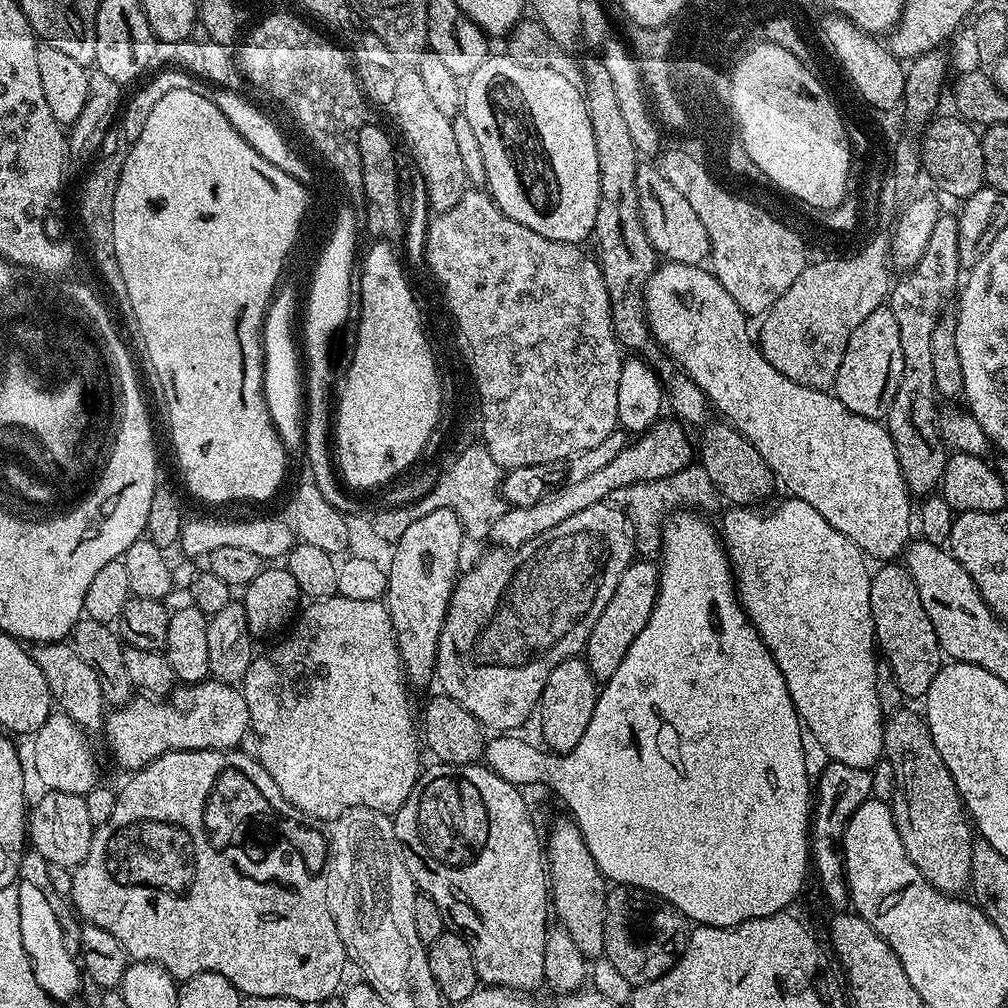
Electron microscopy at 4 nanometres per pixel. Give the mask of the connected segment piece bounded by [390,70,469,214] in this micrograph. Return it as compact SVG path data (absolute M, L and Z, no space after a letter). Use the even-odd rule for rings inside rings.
M419 70L400 72L396 77L394 102L391 111L396 111L396 124L400 127L402 140L410 142L407 155L410 160L420 160L415 169L420 174L425 192L428 195L428 207L433 213L439 214L458 206L469 187L466 170L462 167L462 157L458 154L453 127L453 117L442 114L438 106L431 100L427 87L422 82Z

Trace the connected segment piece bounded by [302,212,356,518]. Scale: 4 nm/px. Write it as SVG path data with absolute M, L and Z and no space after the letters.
M344 212L340 216L340 228L336 228L336 234L332 237L332 243L324 254L323 263L316 273L315 288L306 292L306 303L302 308L304 316L304 344L302 340L302 352L306 357L306 423L304 427L304 445L308 452L308 464L312 467L311 483L322 490L322 498L330 502L345 517L352 518L356 508L352 500L347 496L345 485L338 479L337 469L334 467L333 457L330 455L330 425L334 416L330 409L334 404L334 388L332 392L332 380L334 381L334 347L332 339L348 324L346 320L346 306L348 304L348 264L352 253L352 234L355 224L350 221L353 212Z

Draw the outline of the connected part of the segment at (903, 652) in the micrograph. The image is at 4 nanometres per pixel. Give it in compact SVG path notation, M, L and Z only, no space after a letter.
M884 562L880 568L871 573L870 582L870 610L874 618L874 630L876 631L876 643L883 659L892 668L895 682L901 688L904 698L910 696L927 697L930 690L930 682L934 682L936 675L942 667L942 653L938 634L934 634L934 626L930 626L930 618L926 618L926 609L922 607L922 598L918 598L918 586L914 586L914 578L908 569L896 562Z

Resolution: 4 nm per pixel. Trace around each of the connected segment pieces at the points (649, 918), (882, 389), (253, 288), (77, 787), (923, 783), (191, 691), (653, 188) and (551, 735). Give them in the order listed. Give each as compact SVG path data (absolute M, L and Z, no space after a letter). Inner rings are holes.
M616 886L609 891L606 902L606 922L604 923L604 956L633 986L654 982L676 965L676 960L686 950L690 921L672 904L666 904L650 892L640 888Z
M881 306L863 320L862 326L858 326L854 334L850 334L846 354L842 354L842 366L838 366L834 394L846 410L867 420L883 421L894 402L894 394L898 394L898 382L902 382L902 342L898 338L898 322L894 322L891 308Z
M179 88L165 94L154 105L154 110L150 110L150 118L146 118L142 134L138 134L138 138L131 141L125 151L118 190L114 190L114 254L118 258L118 270L122 270L122 282L126 282L127 307L132 308L140 340L148 351L148 360L164 391L168 428L172 431L172 448L176 451L176 460L184 471L184 480L189 490L200 500L209 500L212 504L224 504L227 500L268 500L279 490L284 480L286 451L271 422L263 392L264 347L261 344L261 328L269 301L281 279L280 257L284 256L289 241L297 235L297 220L306 218L309 208L310 196L304 185L278 166L271 165L258 151L252 149L215 105L213 97L208 94L203 96L196 88Z
M53 711L51 716L46 718L46 722L31 737L32 743L32 764L30 760L30 768L36 771L36 776L45 785L43 786L50 792L65 792L66 794L74 794L75 796L83 796L85 792L89 792L91 788L97 787L100 776L100 768L96 765L96 756L92 753L92 744L89 733L83 728L79 728L69 716L65 716L63 712Z
M901 708L891 713L884 723L884 754L883 759L888 760L890 765L894 768L894 786L896 789L893 792L890 801L892 809L892 817L894 818L894 826L898 830L898 838L902 838L902 846L906 846L906 854L910 858L910 862L914 862L914 866L918 866L918 870L926 878L926 882L930 882L938 891L949 894L960 894L960 892L969 887L969 880L971 878L971 846L974 839L973 829L970 827L970 817L965 809L964 802L960 798L960 792L956 788L954 778L950 774L950 770L946 766L946 762L942 762L942 754L938 754L938 746L934 746L934 738L929 732L927 721L917 712L917 714L908 710L908 708Z
M207 679L200 684L186 684L172 689L167 698L133 698L127 704L107 713L102 725L103 735L108 735L108 744L112 747L112 756L127 770L145 768L154 758L167 752L178 750L236 750L250 732L250 710L246 698L239 687L224 684L221 680Z
M641 163L636 169L636 189L638 190L638 210L642 214L642 226L650 246L654 246L657 257L673 264L703 265L709 259L712 243L702 226L698 214L694 214L690 202L666 182L655 163Z
M573 658L558 662L558 666L550 670L550 678L546 678L546 686L540 695L538 720L540 716L540 732L556 754L566 754L578 746L582 734L586 734L586 726L590 726L597 695L598 681L589 670L587 660Z

